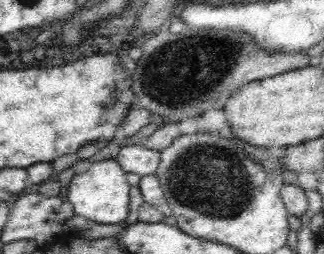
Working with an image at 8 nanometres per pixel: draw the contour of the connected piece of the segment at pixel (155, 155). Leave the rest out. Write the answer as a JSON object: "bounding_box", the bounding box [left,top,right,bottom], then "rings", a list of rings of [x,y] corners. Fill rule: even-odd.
{"bounding_box":[115,145,160,176],"rings":[[[128,145],[120,150],[115,161],[122,171],[144,176],[154,175],[160,163],[160,153],[137,145]]]}

